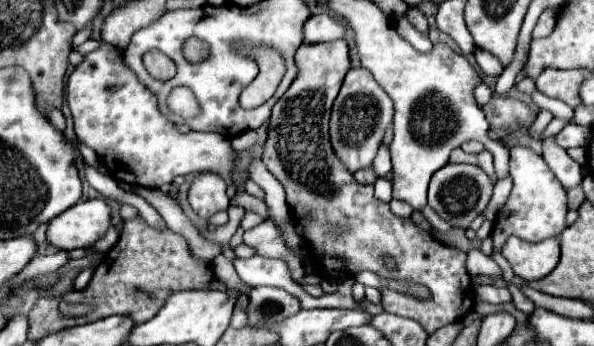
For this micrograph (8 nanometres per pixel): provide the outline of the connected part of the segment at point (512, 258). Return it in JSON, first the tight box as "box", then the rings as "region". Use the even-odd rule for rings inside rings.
{"box":[502,238,560,282],"region":[[[510,238],[502,248],[502,256],[510,262],[516,276],[528,282],[540,280],[556,268],[560,260],[560,244],[556,238],[538,244],[520,238]]]}

